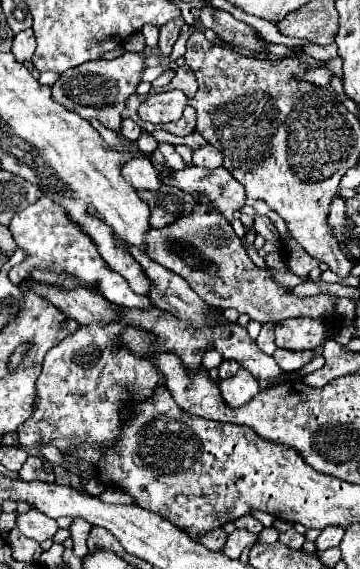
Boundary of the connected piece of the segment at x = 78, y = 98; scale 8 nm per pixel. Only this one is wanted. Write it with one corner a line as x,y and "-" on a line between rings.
125,52
113,60
93,60
85,62
73,70
67,70
61,74
61,78
51,86
53,100
65,106
71,112
81,114
85,120
99,120
105,128
113,130
119,138
123,148
129,146
129,140
121,132
121,112
125,108
125,102
129,100
131,94
135,94
135,88
139,84
139,74
143,70
143,54
133,54

